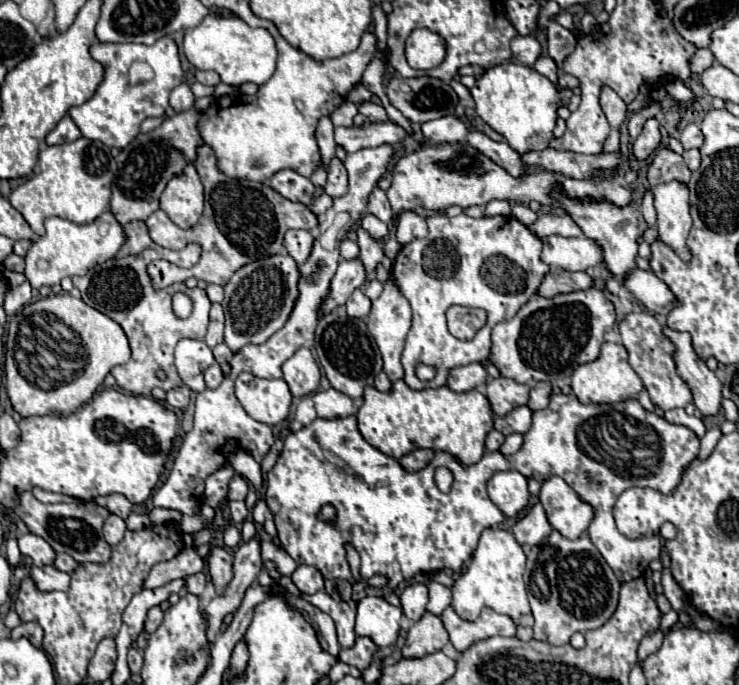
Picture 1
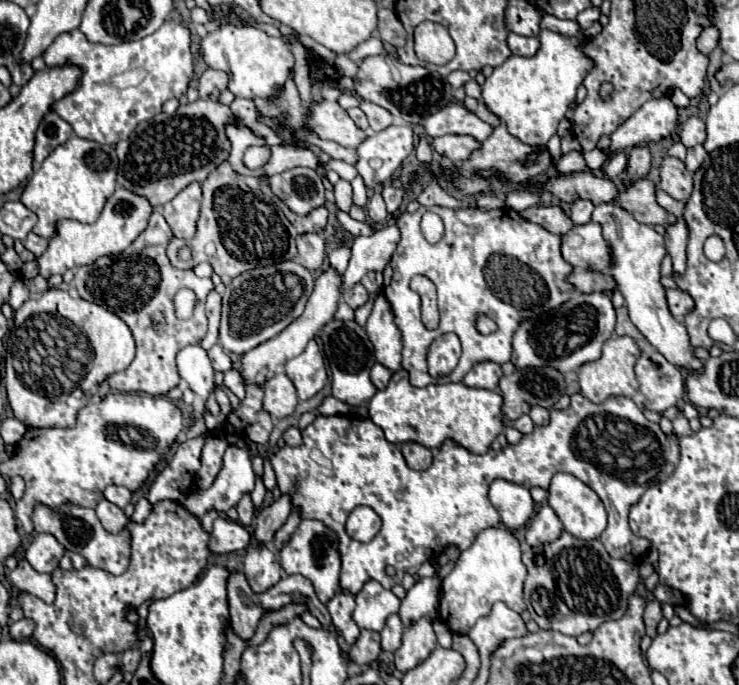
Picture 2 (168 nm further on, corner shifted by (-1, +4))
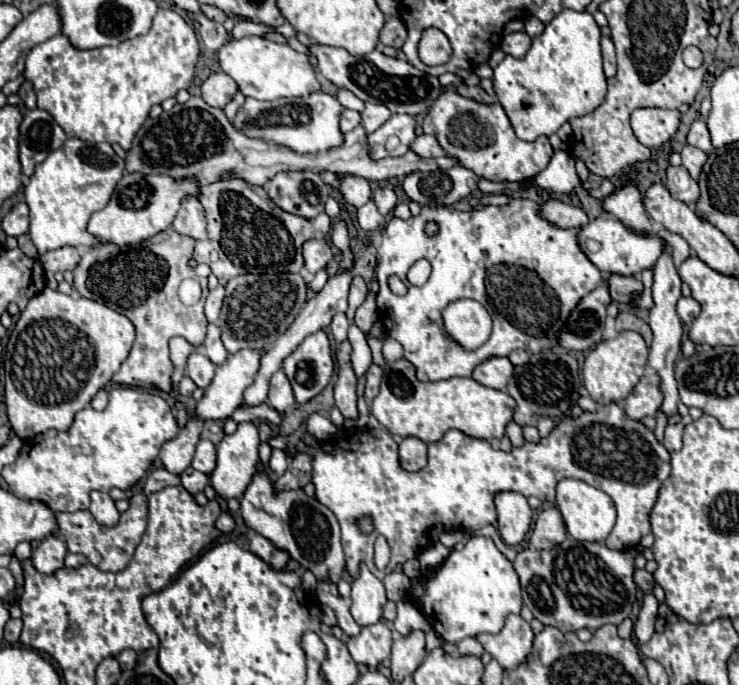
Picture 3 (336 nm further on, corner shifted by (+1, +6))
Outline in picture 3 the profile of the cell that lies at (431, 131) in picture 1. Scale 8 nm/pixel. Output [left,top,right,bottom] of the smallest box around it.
[423,92,553,182]

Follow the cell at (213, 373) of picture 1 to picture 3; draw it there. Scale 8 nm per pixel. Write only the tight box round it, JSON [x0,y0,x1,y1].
[203,322,227,364]

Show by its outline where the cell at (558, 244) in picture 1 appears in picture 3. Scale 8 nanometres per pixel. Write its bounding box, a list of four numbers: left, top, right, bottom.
[579,218,667,276]

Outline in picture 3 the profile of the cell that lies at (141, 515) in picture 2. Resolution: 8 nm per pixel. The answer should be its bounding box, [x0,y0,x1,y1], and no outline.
[57,494,147,572]

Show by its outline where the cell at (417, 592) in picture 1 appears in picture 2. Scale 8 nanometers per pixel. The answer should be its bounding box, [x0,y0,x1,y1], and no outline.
[399,578,439,626]

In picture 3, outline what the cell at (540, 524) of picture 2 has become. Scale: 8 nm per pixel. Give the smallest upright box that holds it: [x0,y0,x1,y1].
[529,508,569,550]

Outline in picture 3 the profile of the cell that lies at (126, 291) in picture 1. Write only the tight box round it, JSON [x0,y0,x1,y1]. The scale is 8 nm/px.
[73,228,209,392]

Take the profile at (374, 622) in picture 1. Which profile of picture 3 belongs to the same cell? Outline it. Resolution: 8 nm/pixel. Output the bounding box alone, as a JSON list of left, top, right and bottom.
[351,564,385,626]

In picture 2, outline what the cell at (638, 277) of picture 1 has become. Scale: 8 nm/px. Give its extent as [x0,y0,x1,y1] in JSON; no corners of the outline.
[667,288,693,318]

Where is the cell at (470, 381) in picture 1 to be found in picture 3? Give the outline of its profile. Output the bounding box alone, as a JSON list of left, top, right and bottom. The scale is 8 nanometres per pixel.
[473,358,513,390]

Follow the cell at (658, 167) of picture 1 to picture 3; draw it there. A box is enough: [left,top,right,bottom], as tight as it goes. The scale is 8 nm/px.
[665,166,699,206]

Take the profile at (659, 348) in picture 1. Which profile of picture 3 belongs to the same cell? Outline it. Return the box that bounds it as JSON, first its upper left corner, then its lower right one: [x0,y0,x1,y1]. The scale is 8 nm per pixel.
[623,372,661,420]

